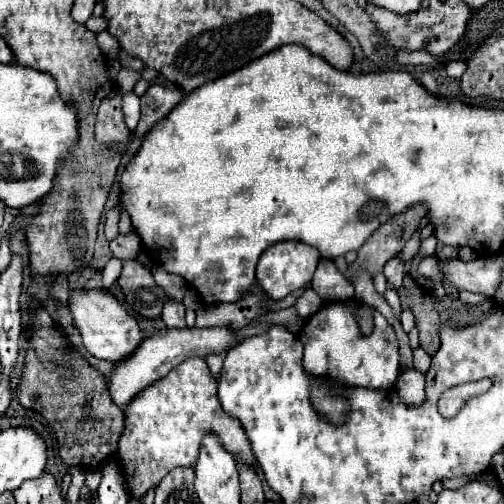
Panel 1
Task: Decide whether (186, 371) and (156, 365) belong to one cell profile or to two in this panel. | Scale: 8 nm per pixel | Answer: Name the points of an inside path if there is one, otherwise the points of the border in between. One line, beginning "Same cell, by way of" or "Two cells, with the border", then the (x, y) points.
Two cells, with the border (124, 410), (128, 403), (138, 393), (142, 392), (142, 389), (168, 375), (182, 361), (195, 356), (205, 358)

